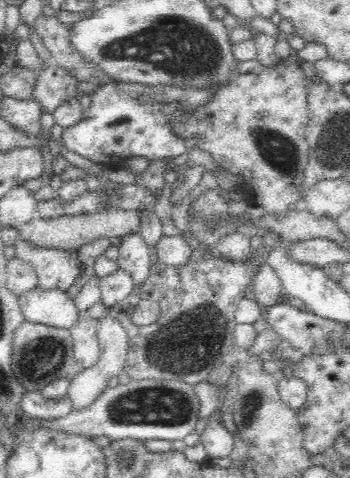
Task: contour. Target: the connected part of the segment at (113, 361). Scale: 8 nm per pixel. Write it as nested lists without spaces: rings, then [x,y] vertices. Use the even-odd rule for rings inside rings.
[[[103,315],[99,318],[98,348],[100,351],[98,360],[95,365],[84,368],[83,371],[77,373],[71,380],[68,387],[68,396],[71,400],[73,410],[87,409],[114,380],[119,373],[124,371],[124,363],[128,354],[128,335],[126,329],[112,317]]]

